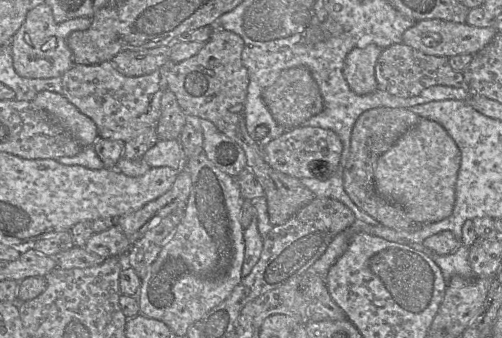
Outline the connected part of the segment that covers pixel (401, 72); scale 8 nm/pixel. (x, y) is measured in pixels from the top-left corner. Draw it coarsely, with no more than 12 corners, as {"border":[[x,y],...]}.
{"border":[[383,49],[378,89],[408,98],[436,85],[471,92],[449,57]]}

